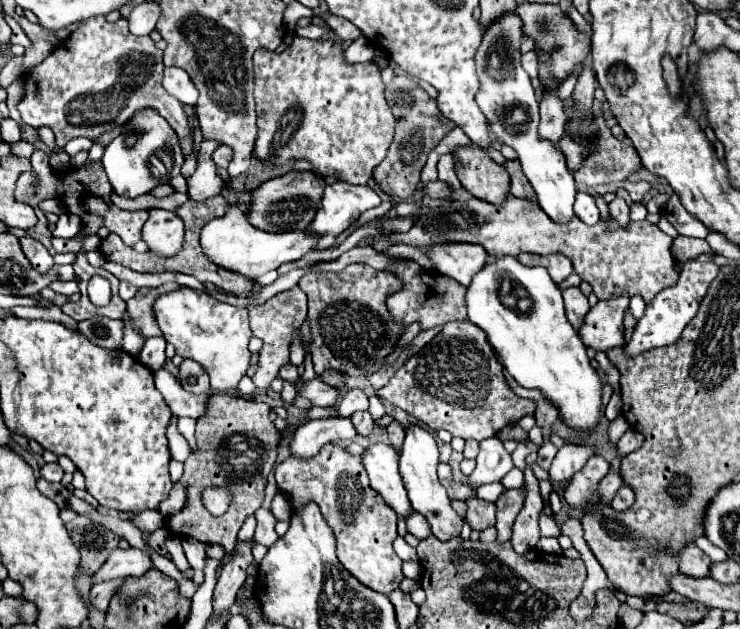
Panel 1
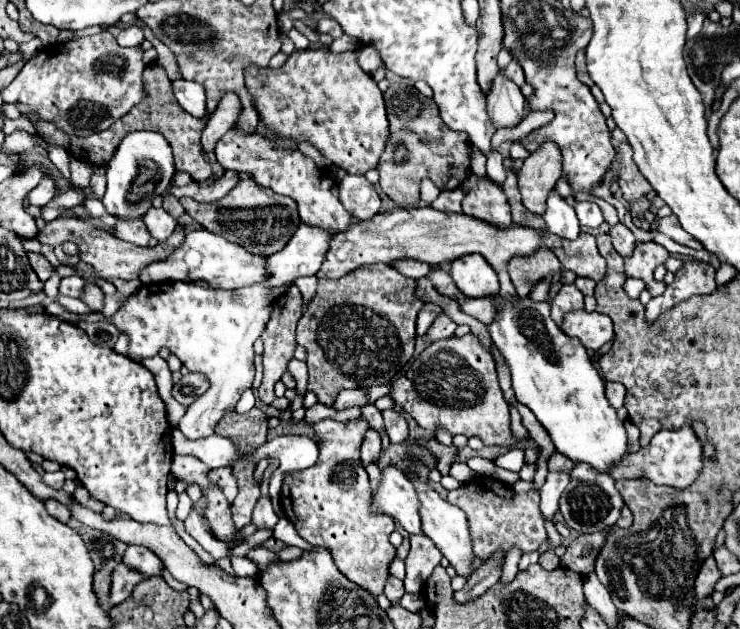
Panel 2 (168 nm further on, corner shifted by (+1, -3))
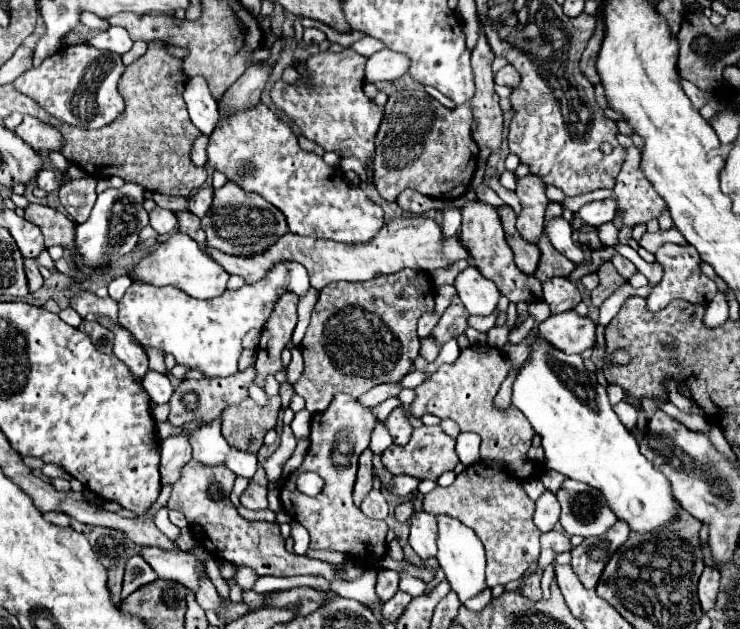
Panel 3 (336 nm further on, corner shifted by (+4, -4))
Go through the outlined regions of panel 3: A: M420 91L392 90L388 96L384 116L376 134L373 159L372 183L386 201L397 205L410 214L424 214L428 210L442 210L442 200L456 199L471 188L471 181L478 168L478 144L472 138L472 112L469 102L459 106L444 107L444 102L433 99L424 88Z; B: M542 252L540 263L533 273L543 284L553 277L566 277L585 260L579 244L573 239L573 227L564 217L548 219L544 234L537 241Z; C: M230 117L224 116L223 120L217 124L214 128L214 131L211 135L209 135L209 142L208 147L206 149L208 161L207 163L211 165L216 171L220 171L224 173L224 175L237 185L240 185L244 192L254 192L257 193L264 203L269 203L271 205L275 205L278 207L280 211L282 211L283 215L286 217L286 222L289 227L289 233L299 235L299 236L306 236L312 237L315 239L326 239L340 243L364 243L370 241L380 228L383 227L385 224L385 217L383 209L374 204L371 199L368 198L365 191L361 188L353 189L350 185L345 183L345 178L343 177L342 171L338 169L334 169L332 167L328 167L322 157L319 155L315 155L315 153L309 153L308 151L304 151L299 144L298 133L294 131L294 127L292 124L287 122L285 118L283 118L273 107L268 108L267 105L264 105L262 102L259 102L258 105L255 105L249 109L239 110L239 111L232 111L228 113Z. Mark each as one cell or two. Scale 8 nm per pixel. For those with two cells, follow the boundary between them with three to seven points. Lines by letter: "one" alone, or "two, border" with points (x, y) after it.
A: two, border (441, 200), (425, 196), (417, 190), (405, 189), (397, 197), (397, 201)
B: two, border (545, 233), (549, 242), (577, 265)
C: one

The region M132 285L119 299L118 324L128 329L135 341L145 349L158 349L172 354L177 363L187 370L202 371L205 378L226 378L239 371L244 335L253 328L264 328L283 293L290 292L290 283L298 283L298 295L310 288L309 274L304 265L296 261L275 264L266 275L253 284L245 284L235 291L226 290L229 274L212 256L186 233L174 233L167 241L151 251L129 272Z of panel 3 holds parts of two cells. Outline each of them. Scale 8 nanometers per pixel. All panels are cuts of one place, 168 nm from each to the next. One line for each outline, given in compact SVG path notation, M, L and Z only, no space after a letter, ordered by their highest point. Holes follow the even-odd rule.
M174 233L167 241L151 251L129 272L133 282L146 282L156 287L173 285L173 287L197 299L219 297L226 291L229 274L212 256L194 242L186 233Z
M282 261L275 264L266 275L253 284L245 284L235 291L226 290L219 297L197 299L180 289L167 285L156 287L146 282L133 282L124 296L119 299L118 324L128 329L135 341L145 349L158 349L172 354L177 363L187 370L202 371L205 378L226 378L239 371L239 359L243 350L244 335L253 328L264 328L274 309L276 301L283 293L290 292L290 283L298 283L298 295L305 295L310 288L309 274L304 265L296 261Z

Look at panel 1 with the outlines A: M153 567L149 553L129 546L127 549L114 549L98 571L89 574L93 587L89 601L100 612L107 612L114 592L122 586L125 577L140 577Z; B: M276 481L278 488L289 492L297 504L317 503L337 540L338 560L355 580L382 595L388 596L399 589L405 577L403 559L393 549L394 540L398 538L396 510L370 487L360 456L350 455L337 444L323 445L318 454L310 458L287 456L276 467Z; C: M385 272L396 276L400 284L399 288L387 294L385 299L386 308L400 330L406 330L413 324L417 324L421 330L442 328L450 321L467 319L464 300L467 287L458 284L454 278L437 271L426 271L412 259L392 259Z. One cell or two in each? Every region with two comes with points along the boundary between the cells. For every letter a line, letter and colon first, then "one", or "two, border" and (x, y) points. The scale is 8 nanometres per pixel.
A: two, border (122, 579), (106, 580), (93, 584)
B: one
C: one

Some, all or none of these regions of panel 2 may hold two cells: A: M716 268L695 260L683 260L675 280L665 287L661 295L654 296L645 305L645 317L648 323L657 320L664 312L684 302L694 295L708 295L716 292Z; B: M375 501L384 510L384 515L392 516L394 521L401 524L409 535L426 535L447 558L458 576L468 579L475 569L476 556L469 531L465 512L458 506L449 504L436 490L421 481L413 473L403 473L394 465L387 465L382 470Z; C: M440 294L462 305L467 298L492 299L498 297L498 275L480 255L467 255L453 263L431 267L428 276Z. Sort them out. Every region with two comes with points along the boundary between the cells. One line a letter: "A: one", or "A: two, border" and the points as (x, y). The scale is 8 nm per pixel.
A: one
B: two, border (406, 473), (405, 476), (414, 486), (417, 499), (420, 502), (419, 514), (424, 534)
C: two, border (449, 264), (449, 275), (455, 286), (466, 298)

